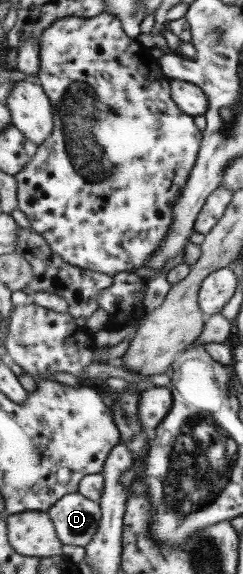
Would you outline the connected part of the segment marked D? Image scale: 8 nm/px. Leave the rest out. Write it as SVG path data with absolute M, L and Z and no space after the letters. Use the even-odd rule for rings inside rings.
M80 492L63 496L49 513L60 541L83 548L94 540L103 517L100 503Z

